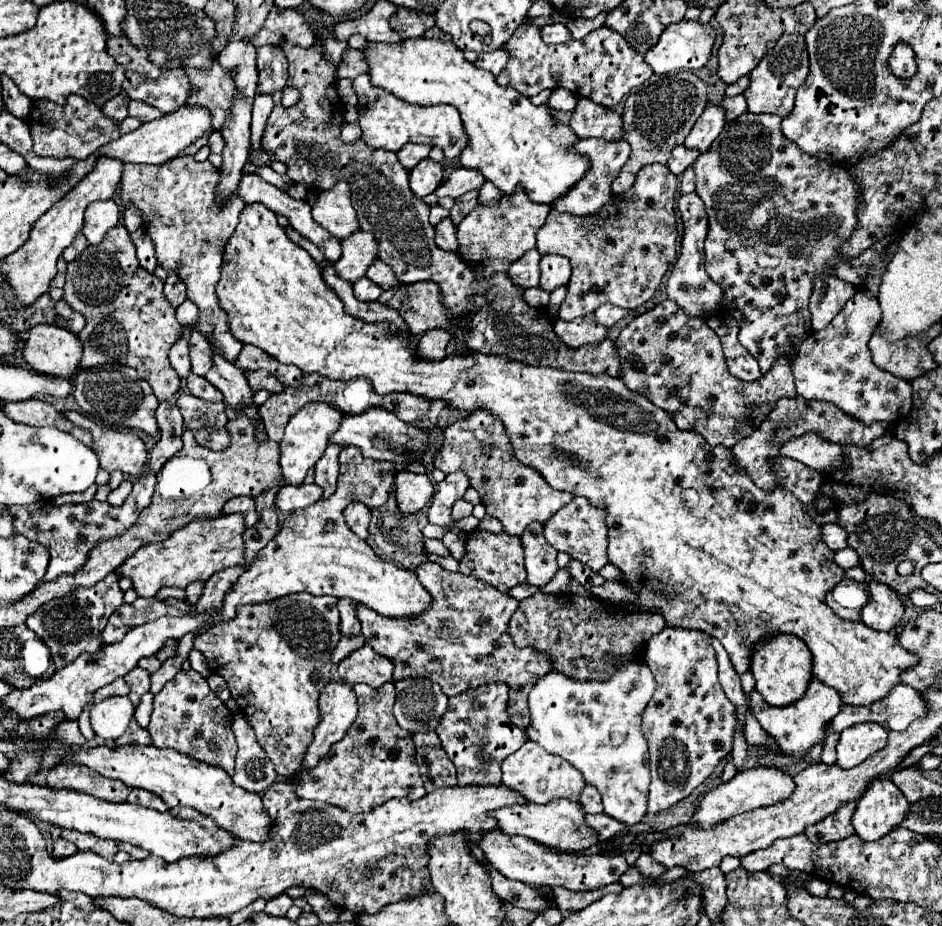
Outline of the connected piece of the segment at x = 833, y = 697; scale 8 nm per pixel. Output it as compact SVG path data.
M818 679L810 683L806 695L798 703L788 705L788 707L768 707L768 703L760 699L760 693L756 691L750 693L752 715L762 725L762 729L778 743L780 751L794 759L794 763L804 761L808 751L814 745L824 745L824 727L828 727L828 723L840 713L840 707L842 707L840 695L832 687L826 687L824 683L820 683Z

